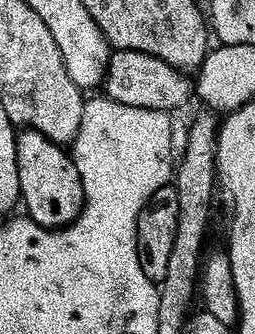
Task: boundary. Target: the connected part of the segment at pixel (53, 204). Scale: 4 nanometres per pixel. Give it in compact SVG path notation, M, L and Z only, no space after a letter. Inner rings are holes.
M22 129L16 135L16 165L20 173L20 200L21 206L26 206L25 214L32 221L36 221L42 227L57 229L67 227L74 218L82 212L82 204L86 202L82 178L76 169L73 158L68 154L67 148L60 143L54 143L44 133L33 129Z

